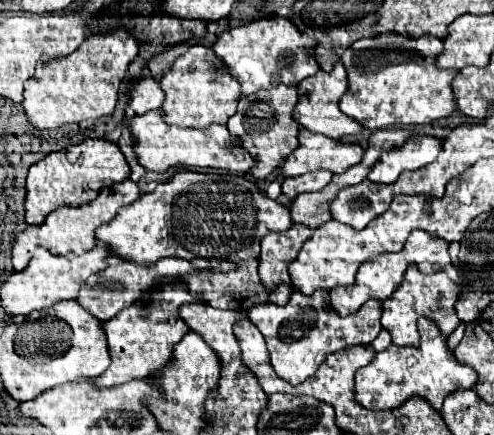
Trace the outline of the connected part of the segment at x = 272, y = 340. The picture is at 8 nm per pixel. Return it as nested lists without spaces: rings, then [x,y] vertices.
[[[293,291],[291,301],[285,307],[257,305],[251,311],[247,311],[249,319],[255,323],[255,327],[263,333],[267,341],[271,367],[281,379],[285,379],[291,385],[299,385],[307,377],[311,377],[329,353],[353,345],[369,345],[381,331],[379,301],[367,301],[357,313],[349,317],[339,317],[333,311],[327,311],[325,301],[329,301],[327,291],[313,293],[311,297]]]

